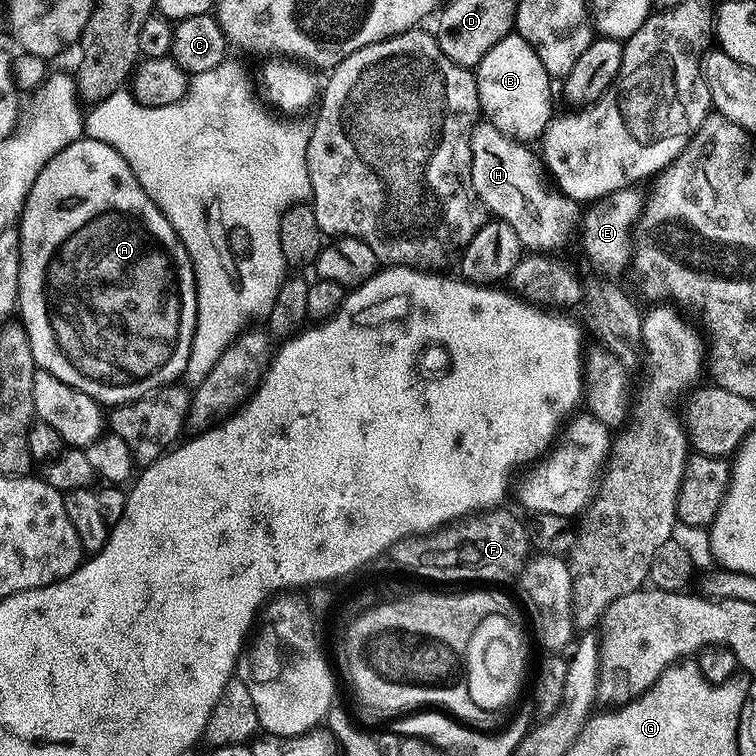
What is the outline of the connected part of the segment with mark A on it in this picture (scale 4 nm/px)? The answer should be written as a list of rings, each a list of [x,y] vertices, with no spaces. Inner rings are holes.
[[[81,138],[75,140],[66,150],[54,154],[46,166],[34,178],[34,186],[30,186],[30,194],[24,203],[24,211],[18,221],[20,233],[20,302],[18,320],[23,324],[30,338],[30,350],[34,354],[37,369],[54,374],[54,378],[62,378],[66,386],[74,386],[74,390],[82,390],[82,394],[90,394],[90,398],[99,400],[104,406],[119,406],[136,400],[139,396],[147,396],[156,388],[179,381],[186,370],[186,358],[190,358],[190,346],[196,329],[196,279],[190,258],[186,254],[186,246],[178,238],[174,226],[158,210],[158,206],[142,190],[135,177],[134,170],[114,148],[106,142]]]

